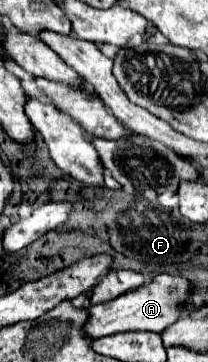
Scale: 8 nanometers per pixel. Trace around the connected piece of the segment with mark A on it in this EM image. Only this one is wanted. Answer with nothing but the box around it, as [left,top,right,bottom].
[84,274,192,338]

